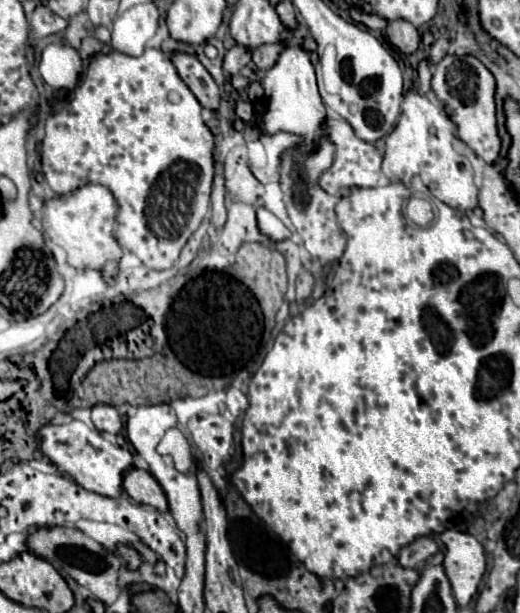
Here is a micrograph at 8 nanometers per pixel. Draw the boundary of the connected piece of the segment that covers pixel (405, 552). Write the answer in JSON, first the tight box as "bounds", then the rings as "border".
{"bounds":[399,537,439,567],"border":[[[419,537],[401,549],[399,563],[403,567],[423,567],[427,563],[427,559],[431,555],[435,555],[437,551],[439,551],[439,545],[433,537]]]}

